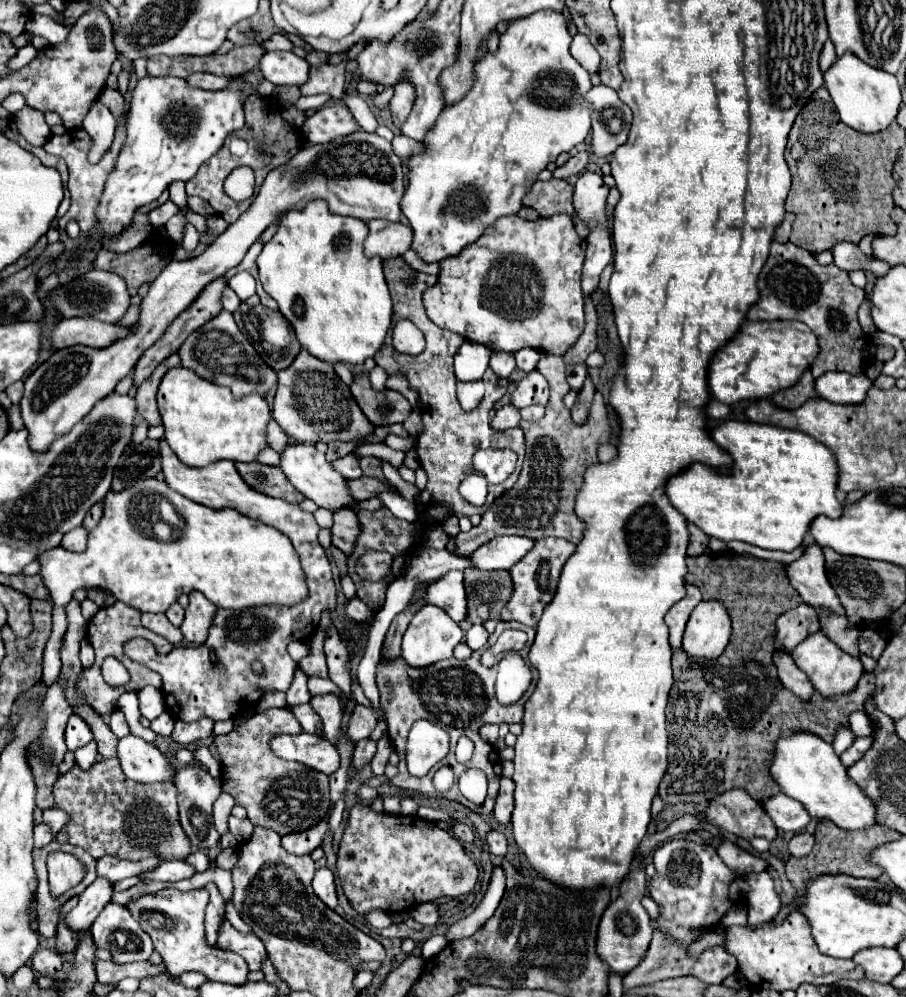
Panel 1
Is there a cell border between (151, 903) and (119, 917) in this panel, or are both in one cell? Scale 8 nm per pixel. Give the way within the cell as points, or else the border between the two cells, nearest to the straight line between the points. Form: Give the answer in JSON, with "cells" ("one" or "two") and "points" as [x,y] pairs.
{"cells":"two","points":[[127,906],[132,916],[137,920],[137,923],[140,923],[140,928],[150,935],[153,949]]}

